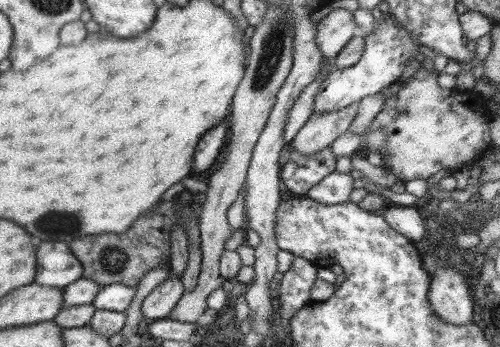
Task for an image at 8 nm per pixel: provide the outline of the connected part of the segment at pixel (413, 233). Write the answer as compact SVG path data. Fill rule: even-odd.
M387 205L381 214L394 231L413 240L414 243L424 237L424 231L427 230L426 217L418 207Z

